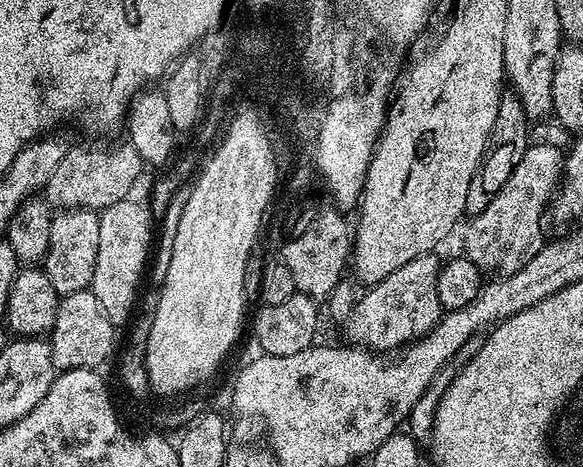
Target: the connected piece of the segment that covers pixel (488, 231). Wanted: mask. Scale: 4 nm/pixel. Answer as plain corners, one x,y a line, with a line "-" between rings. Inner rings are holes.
532,142
517,161
513,169
513,177
505,181
505,185
481,209
481,213
470,216
467,228
463,231
463,251
466,258
478,265
479,270
495,277
517,273
533,257
545,242
543,236
543,215
548,214
549,204
559,189
563,177
563,161
565,155
551,143

